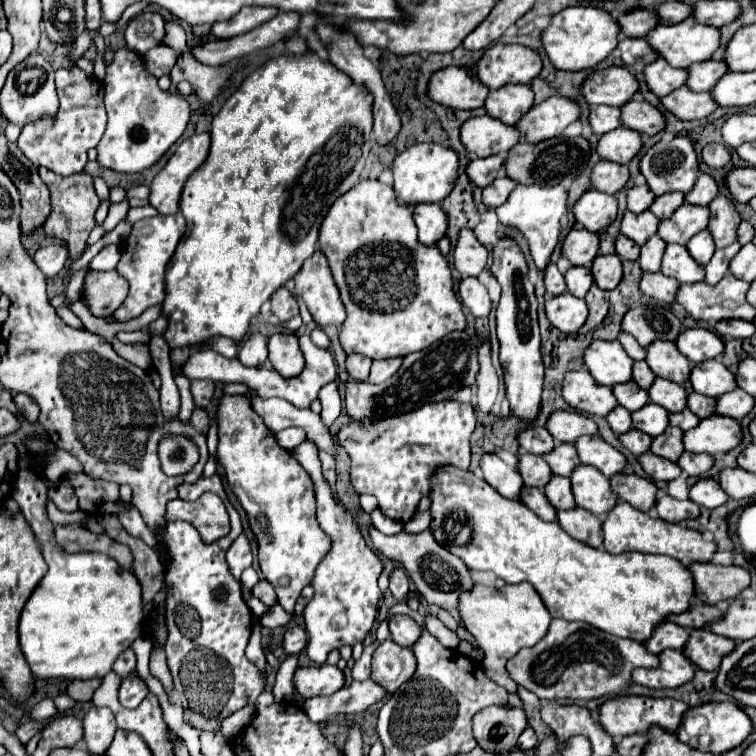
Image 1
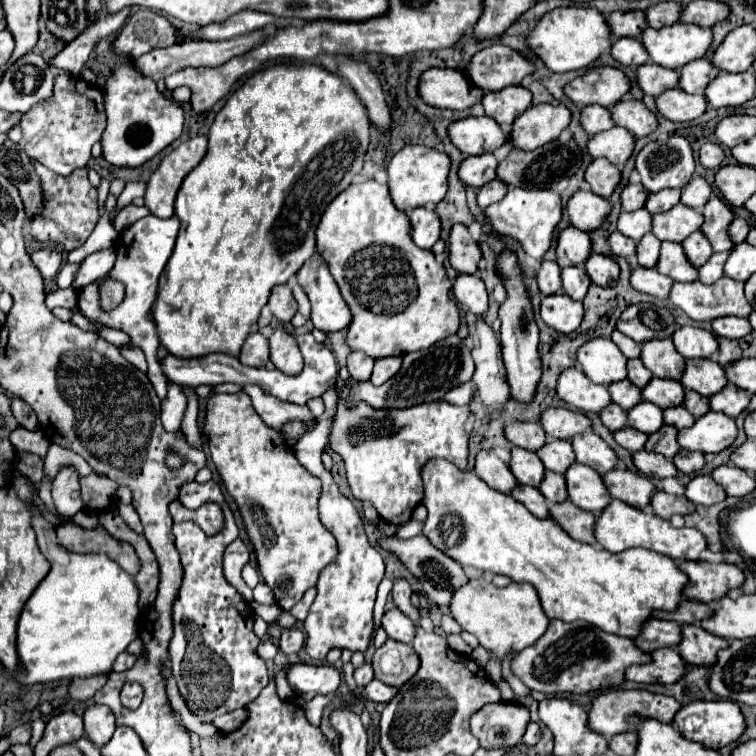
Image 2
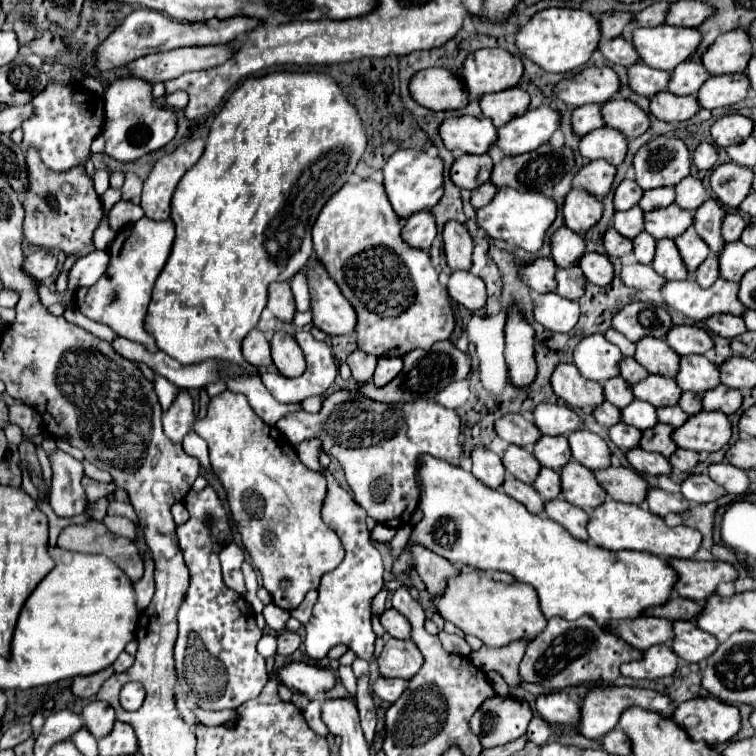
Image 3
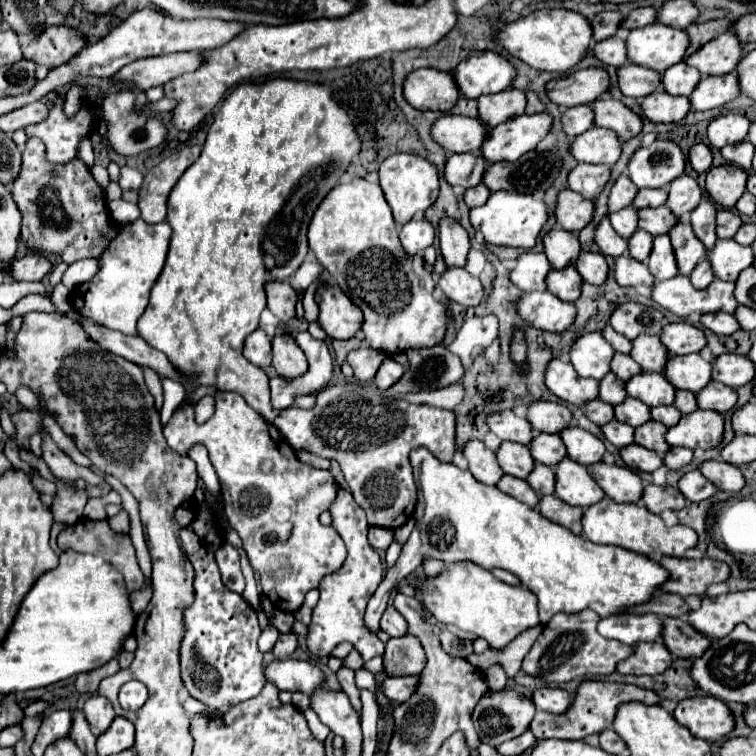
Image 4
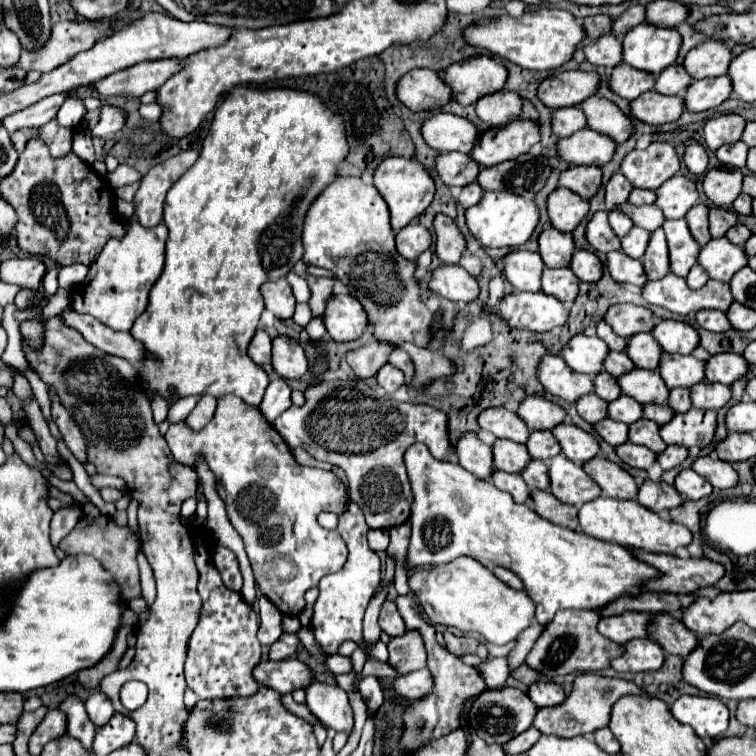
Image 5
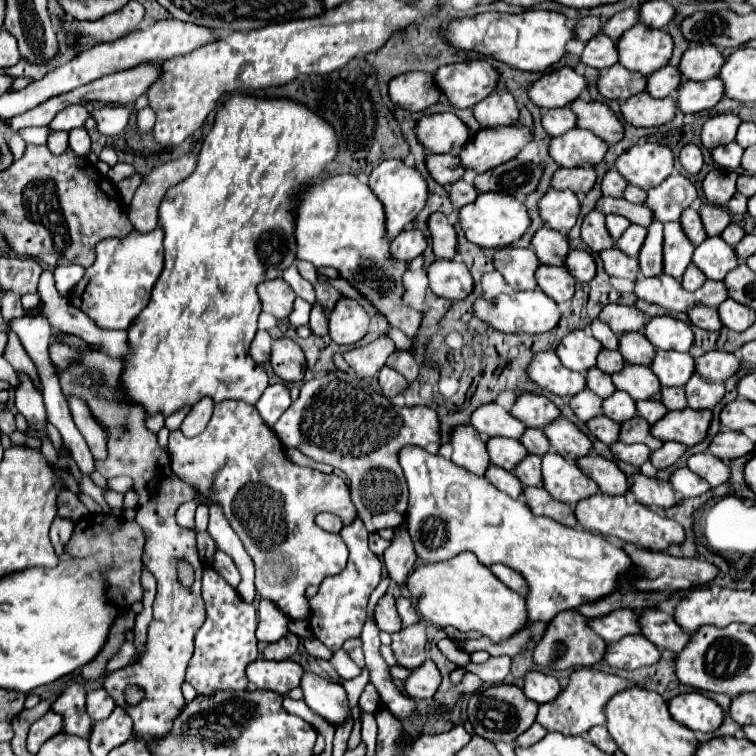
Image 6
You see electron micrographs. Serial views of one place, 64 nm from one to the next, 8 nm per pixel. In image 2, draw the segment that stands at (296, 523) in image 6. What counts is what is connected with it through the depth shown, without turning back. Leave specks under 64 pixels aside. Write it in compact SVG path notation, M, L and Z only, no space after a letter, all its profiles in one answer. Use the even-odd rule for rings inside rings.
M168 382L168 396L162 400L162 424L166 430L178 430L186 408L186 396L178 384ZM246 392L210 396L206 432L210 438L212 462L216 464L224 486L228 488L230 496L236 500L242 512L248 538L256 550L260 574L264 582L276 592L276 604L282 610L290 610L308 588L316 586L320 570L328 566L338 552L334 536L320 524L316 512L316 500L320 496L320 480L316 480L316 476L300 468L300 462L296 460L296 456L292 456L292 448L284 442L278 430L272 430L262 422Z

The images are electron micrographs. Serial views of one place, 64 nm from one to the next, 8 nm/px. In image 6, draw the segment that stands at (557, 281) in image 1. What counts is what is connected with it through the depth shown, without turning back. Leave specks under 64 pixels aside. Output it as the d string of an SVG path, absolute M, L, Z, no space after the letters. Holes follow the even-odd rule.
M500 248L494 254L494 266L504 276L504 280L516 290L534 290L536 288L536 268L540 260L534 250L526 248Z

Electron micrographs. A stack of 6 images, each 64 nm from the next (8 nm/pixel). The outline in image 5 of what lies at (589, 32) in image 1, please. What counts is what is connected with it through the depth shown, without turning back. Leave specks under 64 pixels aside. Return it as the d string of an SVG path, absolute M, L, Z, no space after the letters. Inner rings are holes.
M532 10L520 18L500 16L488 26L470 26L466 32L468 44L484 48L494 56L502 56L526 70L556 70L574 58L578 44L586 38L582 22L566 10Z

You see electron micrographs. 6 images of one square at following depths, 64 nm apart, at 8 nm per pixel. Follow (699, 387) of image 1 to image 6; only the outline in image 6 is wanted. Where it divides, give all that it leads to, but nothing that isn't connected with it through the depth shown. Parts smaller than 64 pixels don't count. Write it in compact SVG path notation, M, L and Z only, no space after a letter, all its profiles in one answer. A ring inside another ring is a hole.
M658 352L650 368L662 386L684 386L696 374L694 358L680 352Z

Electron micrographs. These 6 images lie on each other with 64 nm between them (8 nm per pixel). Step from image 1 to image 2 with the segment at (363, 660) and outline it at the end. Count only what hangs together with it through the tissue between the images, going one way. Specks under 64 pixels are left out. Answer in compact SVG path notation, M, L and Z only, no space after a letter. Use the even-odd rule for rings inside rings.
M364 662L360 668L354 670L354 680L358 684L358 688L364 688L364 684L368 684L372 680L372 664L370 662Z

